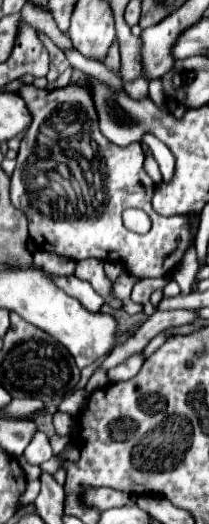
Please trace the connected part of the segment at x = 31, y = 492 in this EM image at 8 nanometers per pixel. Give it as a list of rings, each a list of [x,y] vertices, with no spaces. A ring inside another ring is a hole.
[[[30,481],[30,483],[28,483],[28,487],[26,487],[26,493],[24,493],[24,495],[22,495],[22,499],[20,499],[20,505],[18,505],[18,507],[26,505],[26,503],[32,503],[32,501],[36,499],[38,491],[40,491],[40,481]]]

